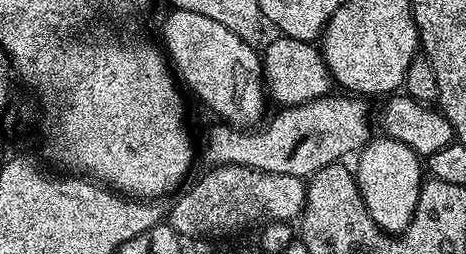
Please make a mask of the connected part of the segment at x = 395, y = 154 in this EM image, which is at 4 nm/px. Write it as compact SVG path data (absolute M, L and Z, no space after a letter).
M378 136L362 147L356 161L358 190L372 220L376 220L378 227L386 234L404 233L420 200L424 181L423 159L416 152L412 152L408 144L400 144L400 140Z

